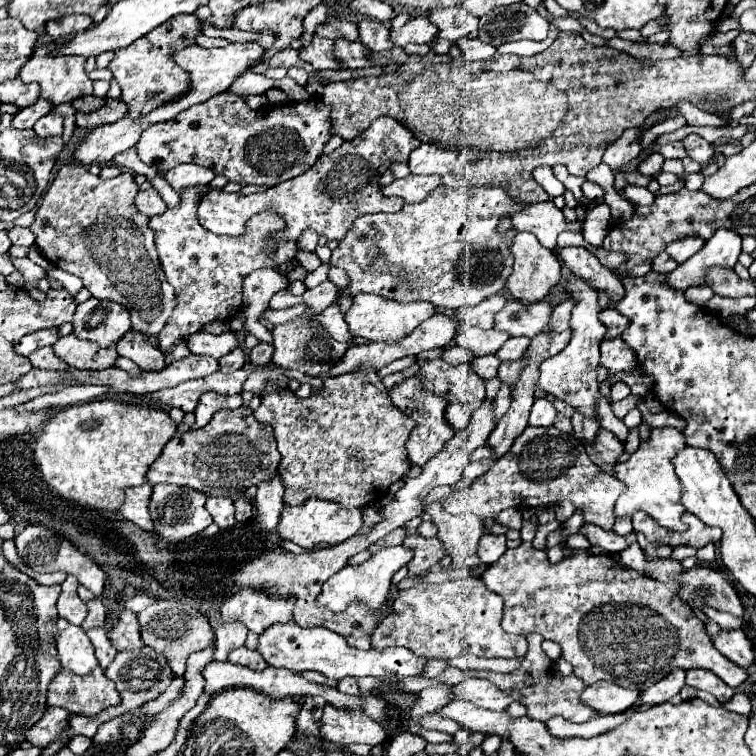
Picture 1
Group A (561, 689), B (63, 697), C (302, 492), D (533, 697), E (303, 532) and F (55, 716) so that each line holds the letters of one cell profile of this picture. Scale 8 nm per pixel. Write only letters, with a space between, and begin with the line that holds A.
A D
B
C
E
F

